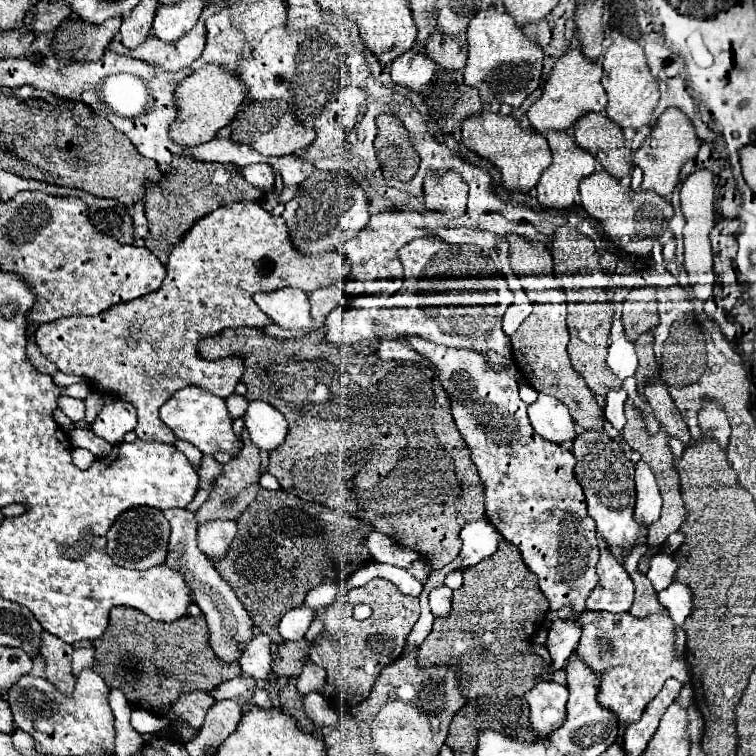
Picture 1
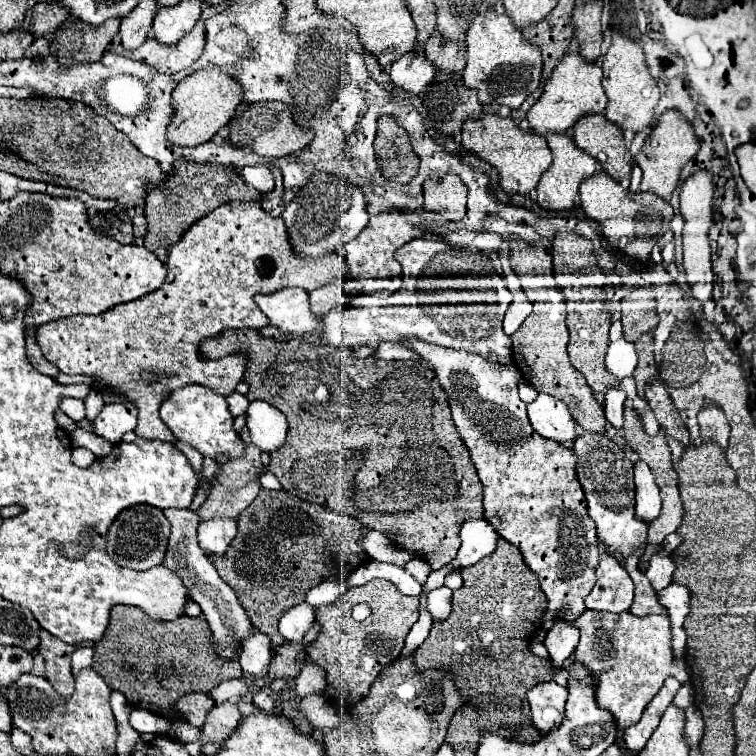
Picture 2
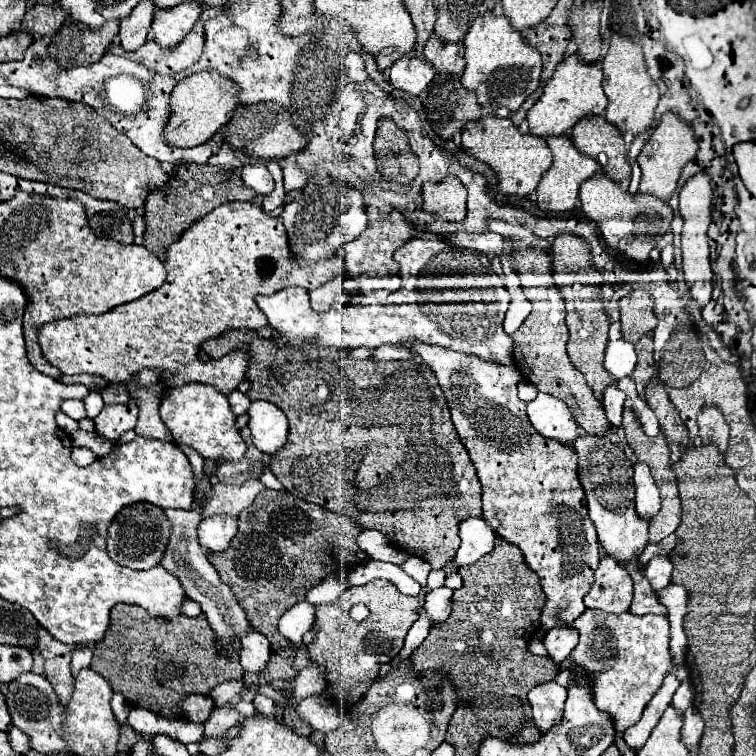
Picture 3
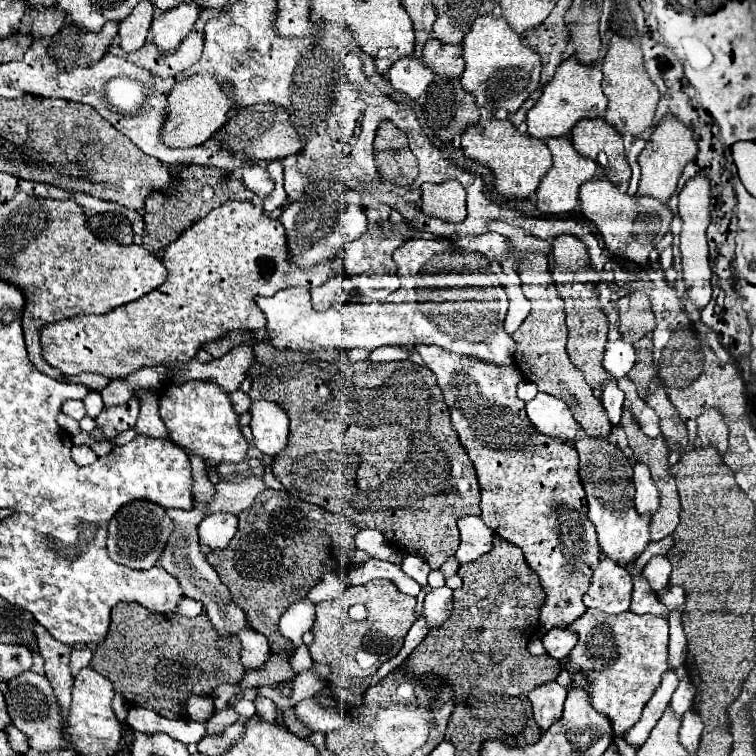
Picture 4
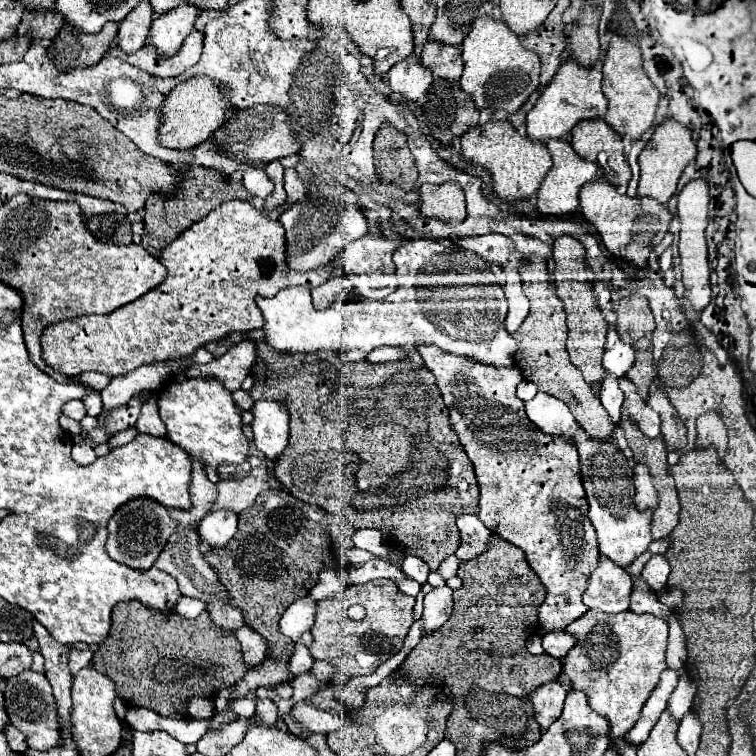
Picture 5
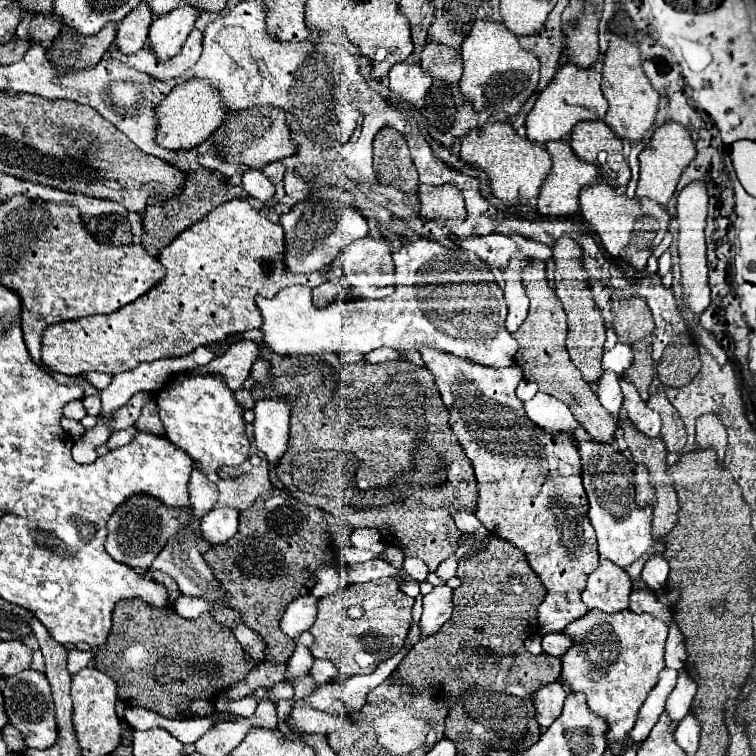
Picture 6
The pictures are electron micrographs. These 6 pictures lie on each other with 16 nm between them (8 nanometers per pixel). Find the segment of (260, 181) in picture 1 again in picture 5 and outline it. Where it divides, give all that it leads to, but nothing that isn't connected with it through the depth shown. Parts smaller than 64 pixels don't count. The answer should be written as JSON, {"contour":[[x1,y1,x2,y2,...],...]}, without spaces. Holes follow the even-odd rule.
{"contour":[[246,164,242,168,242,182,248,188,248,192,252,192,254,196,258,196,262,200,268,198,272,194,272,190,274,190,274,184,268,178,264,166,248,166]]}

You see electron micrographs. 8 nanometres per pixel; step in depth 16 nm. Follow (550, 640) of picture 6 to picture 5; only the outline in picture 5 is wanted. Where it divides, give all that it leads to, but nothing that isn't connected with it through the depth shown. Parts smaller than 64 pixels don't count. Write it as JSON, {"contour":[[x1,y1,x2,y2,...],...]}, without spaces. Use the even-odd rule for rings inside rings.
{"contour":[[560,630,560,632,548,632,548,634,542,638,544,650,546,650,550,656,560,658,560,660,572,650,574,642,576,642,576,636,572,636,572,634,566,632,566,630]]}

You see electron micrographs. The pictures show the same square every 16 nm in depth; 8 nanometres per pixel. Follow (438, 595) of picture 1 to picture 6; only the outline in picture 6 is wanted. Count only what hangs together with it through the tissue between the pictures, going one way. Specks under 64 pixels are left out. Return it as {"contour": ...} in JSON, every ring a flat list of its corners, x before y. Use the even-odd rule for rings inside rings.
{"contour":[[438,586,430,592,430,596,424,596,424,612,422,612,422,638,432,636,432,632,440,630,440,626,450,618,452,614,452,590,448,586]]}

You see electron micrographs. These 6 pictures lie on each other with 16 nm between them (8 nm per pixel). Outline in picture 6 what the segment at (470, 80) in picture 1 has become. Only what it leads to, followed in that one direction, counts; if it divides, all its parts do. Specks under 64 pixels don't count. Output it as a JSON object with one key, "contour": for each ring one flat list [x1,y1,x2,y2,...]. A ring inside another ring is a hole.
{"contour":[[492,18,476,20,462,42,462,60,464,72,460,78,460,90,476,106,476,112,486,112,490,116,506,112,512,116,536,90,540,62,536,54,518,44,518,36,512,34,504,22,494,22]]}

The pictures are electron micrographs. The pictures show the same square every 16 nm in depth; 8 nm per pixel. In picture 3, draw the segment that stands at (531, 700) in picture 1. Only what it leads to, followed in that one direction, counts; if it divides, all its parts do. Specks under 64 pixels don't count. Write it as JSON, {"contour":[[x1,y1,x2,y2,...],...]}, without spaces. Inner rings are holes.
{"contour":[[554,680,538,684,528,692,528,702,532,706,532,720,542,734,562,720,566,696,568,690,556,684]]}

